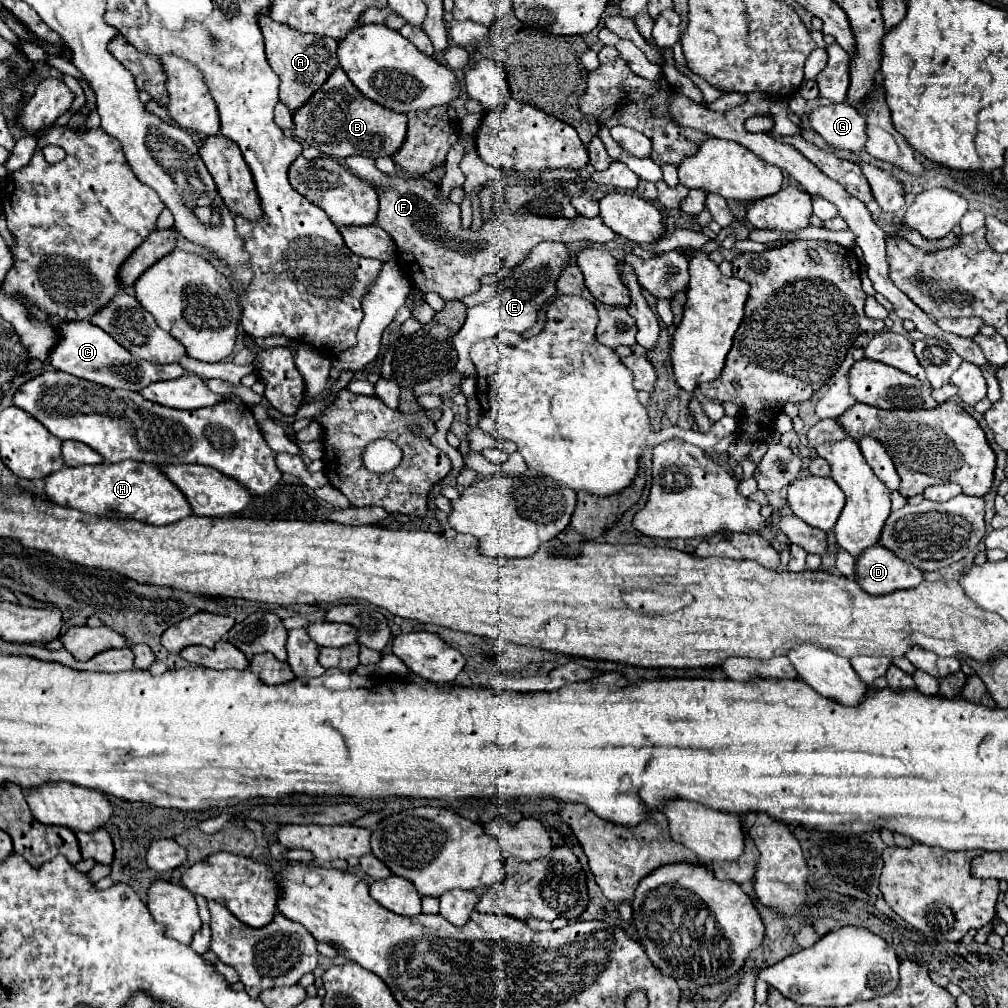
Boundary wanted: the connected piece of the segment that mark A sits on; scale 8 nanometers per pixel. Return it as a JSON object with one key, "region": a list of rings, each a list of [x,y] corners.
{"region":[[[264,12],[258,14],[258,24],[260,24],[260,30],[264,34],[268,64],[272,66],[272,70],[280,78],[280,100],[294,112],[322,86],[322,82],[338,66],[338,58],[336,58],[338,42],[334,38],[328,38],[328,36],[302,34],[286,24],[274,22]]]}

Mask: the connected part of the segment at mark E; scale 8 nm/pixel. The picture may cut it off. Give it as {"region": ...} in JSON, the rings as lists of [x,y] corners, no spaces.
{"region":[[[544,242],[544,244],[536,246],[532,250],[530,258],[514,270],[514,276],[508,276],[506,280],[502,280],[498,284],[496,296],[492,300],[468,308],[468,318],[466,318],[464,326],[460,328],[460,332],[454,336],[454,348],[458,352],[456,368],[462,374],[470,374],[470,376],[476,374],[474,364],[470,362],[472,344],[486,340],[486,338],[494,338],[494,336],[498,336],[498,332],[506,332],[506,330],[522,334],[524,330],[534,326],[540,306],[556,294],[556,288],[554,288],[556,280],[558,280],[560,272],[568,266],[568,260],[570,260],[570,252],[564,244]]]}

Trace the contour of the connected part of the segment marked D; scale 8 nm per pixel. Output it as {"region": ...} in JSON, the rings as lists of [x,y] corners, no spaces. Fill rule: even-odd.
{"region":[[[880,544],[864,550],[864,554],[858,556],[856,568],[858,568],[856,580],[868,594],[890,594],[894,590],[908,590],[908,588],[918,586],[924,580],[922,572],[918,568],[914,568],[912,564],[906,564],[906,560],[898,560],[898,556],[894,556],[894,552],[888,552]]]}

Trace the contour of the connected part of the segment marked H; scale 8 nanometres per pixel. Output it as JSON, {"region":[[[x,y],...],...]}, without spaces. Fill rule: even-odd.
{"region":[[[138,460],[76,468],[64,466],[46,478],[46,496],[60,506],[76,508],[86,514],[106,516],[110,510],[116,510],[124,518],[134,518],[148,524],[172,524],[192,514],[186,496],[168,480],[160,466]]]}

